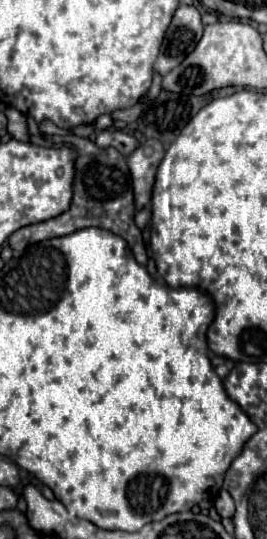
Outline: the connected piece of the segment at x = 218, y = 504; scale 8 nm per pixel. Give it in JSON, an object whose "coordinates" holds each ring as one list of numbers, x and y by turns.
{"coordinates":[[221,491,217,501,215,501,215,509,221,517,233,517,235,515,235,503,231,499,231,495,227,491]]}

